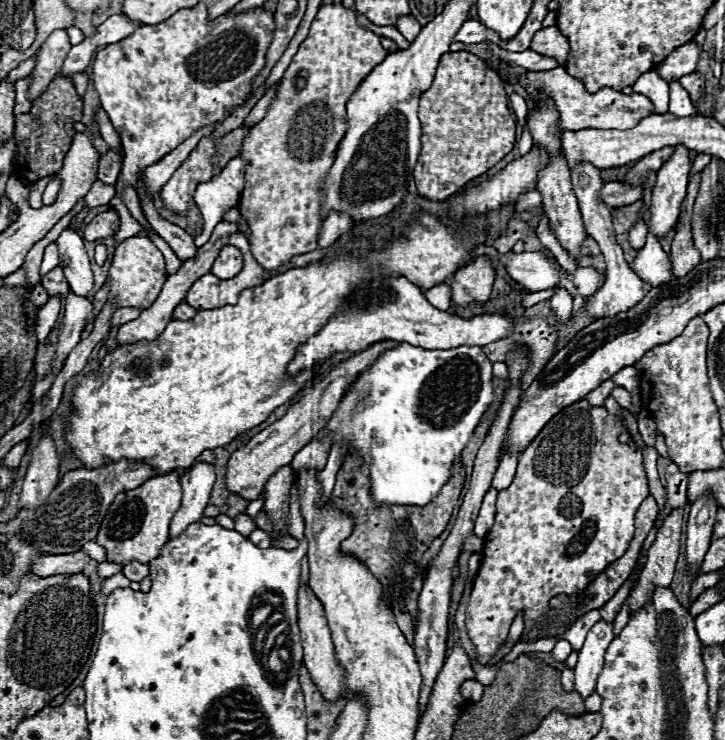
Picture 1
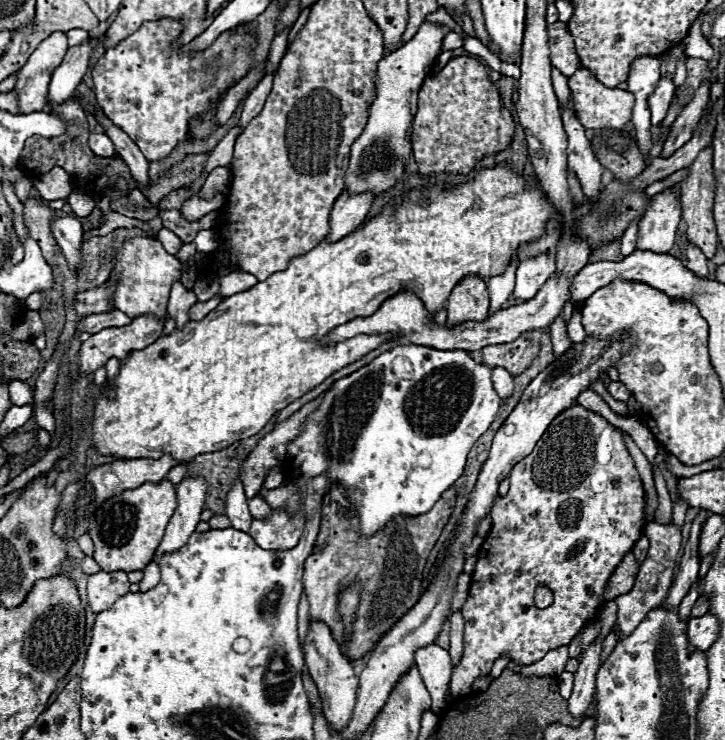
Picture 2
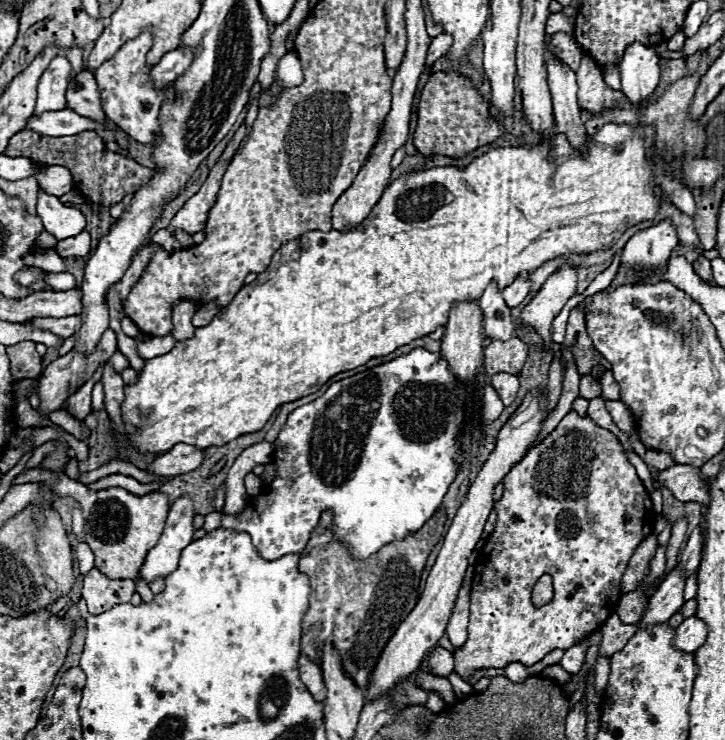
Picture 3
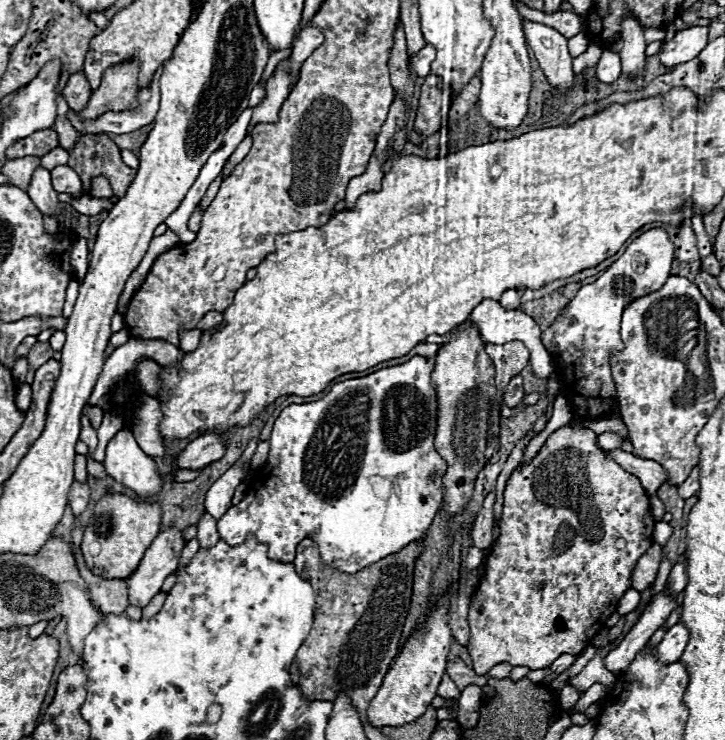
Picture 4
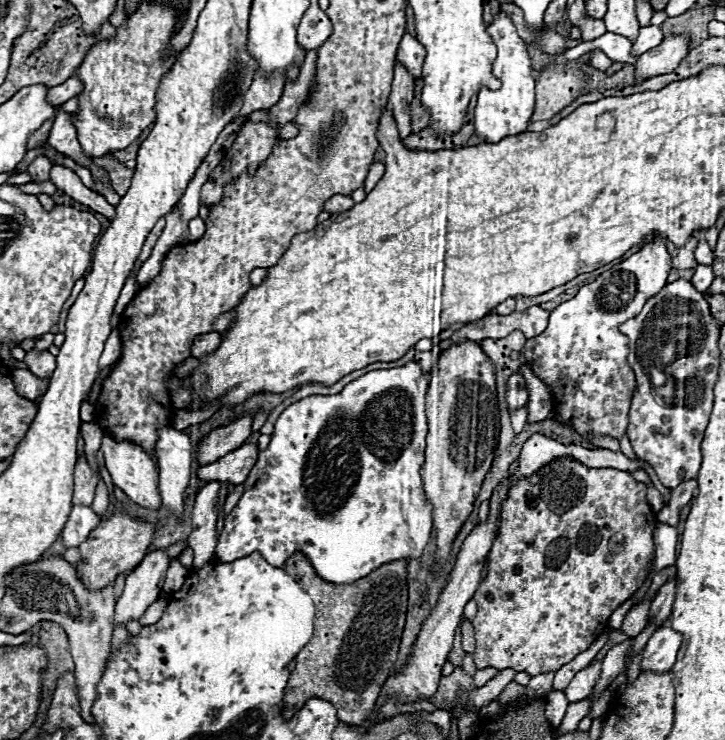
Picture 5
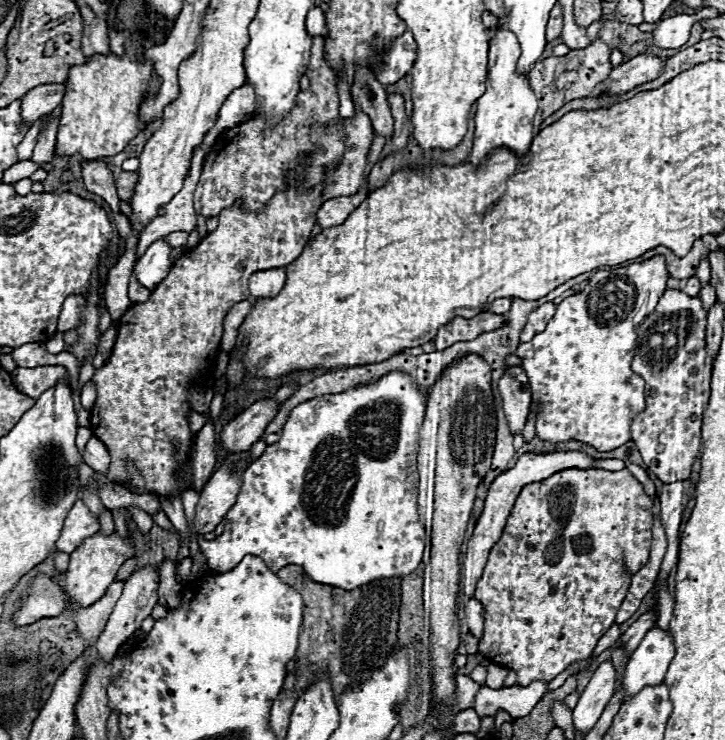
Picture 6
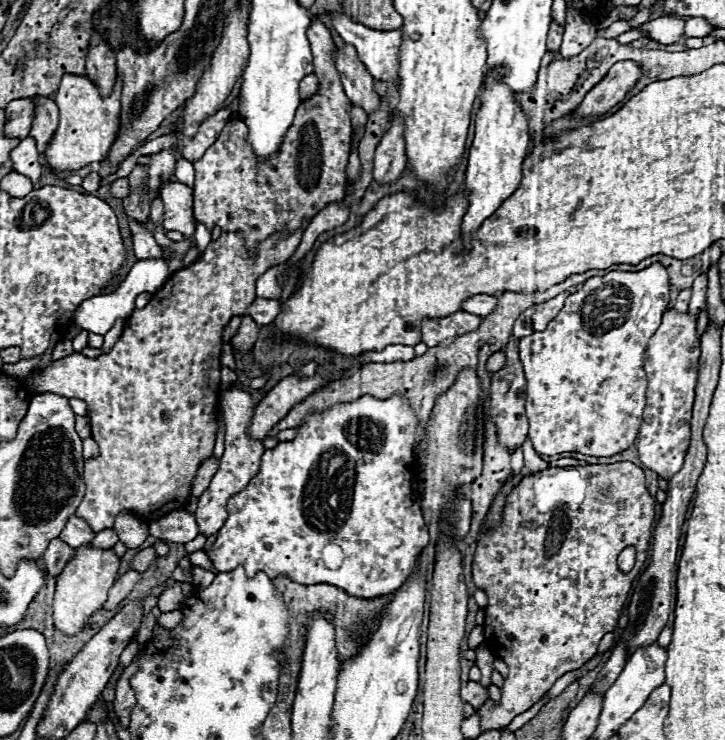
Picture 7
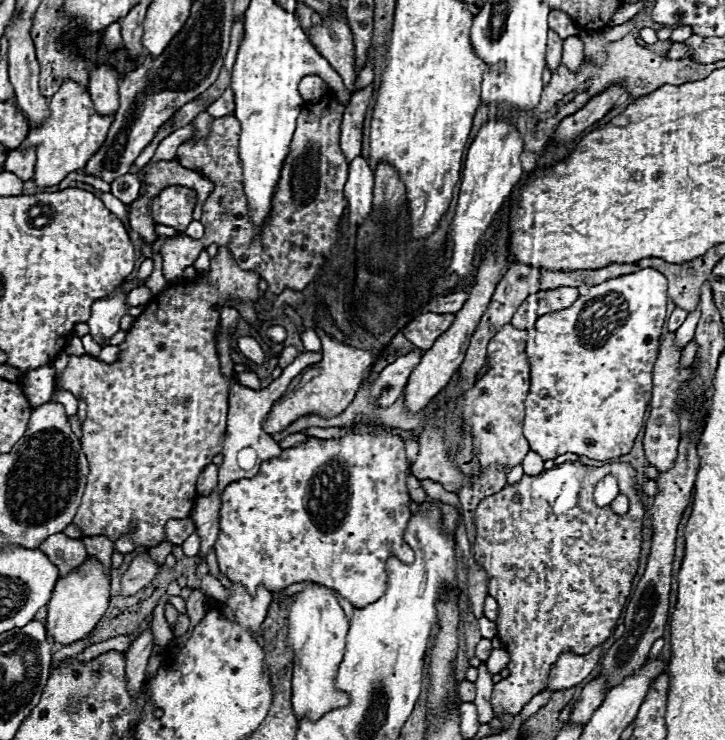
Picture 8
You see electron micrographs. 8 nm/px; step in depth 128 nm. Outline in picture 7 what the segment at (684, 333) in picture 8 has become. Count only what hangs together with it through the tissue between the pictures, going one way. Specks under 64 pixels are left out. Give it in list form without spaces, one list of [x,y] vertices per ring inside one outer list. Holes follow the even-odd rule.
[[[706,274],[698,276],[698,278],[694,280],[694,284],[692,284],[690,314],[692,314],[692,316],[696,316],[696,318],[698,318],[698,314],[700,314],[700,312],[704,310],[704,306],[706,306],[706,284],[708,284],[708,280],[706,280]]]

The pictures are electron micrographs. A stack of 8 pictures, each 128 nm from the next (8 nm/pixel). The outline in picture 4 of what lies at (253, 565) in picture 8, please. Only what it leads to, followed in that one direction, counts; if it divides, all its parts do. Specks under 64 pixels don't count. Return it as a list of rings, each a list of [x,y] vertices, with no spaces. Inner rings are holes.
[[[414,356],[400,366],[382,368],[378,372],[364,376],[364,378],[354,378],[354,380],[344,380],[340,384],[334,384],[334,388],[324,398],[320,398],[316,402],[288,404],[274,422],[272,436],[270,436],[270,454],[268,454],[266,464],[262,468],[254,470],[254,476],[248,484],[248,492],[246,492],[244,500],[240,504],[232,506],[218,520],[218,532],[220,532],[222,540],[226,540],[226,544],[230,544],[230,546],[238,546],[238,544],[246,542],[248,534],[252,534],[256,538],[256,542],[268,546],[268,558],[288,564],[294,560],[296,546],[304,538],[314,538],[314,542],[320,550],[322,562],[326,566],[338,570],[338,572],[346,572],[346,574],[356,574],[362,568],[366,568],[366,566],[370,566],[370,564],[374,564],[374,562],[378,562],[378,560],[382,560],[394,552],[400,552],[406,544],[422,540],[426,530],[430,528],[436,512],[442,506],[442,482],[432,480],[432,474],[434,472],[440,474],[446,470],[446,462],[434,450],[434,430],[436,430],[436,408],[438,408],[438,404],[436,404],[436,392],[430,386],[430,374],[432,374],[432,362],[428,362],[422,356]]]

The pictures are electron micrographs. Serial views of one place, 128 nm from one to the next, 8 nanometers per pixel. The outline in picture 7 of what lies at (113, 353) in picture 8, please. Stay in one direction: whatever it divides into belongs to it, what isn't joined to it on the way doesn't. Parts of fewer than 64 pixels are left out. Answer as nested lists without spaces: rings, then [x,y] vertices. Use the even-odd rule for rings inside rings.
[[[118,320],[118,322],[116,322],[116,326],[114,326],[106,336],[104,336],[104,346],[102,346],[102,352],[104,352],[104,354],[108,354],[108,352],[112,350],[112,346],[118,342],[118,338],[120,338],[122,330],[124,330],[124,322],[122,322],[122,320]]]

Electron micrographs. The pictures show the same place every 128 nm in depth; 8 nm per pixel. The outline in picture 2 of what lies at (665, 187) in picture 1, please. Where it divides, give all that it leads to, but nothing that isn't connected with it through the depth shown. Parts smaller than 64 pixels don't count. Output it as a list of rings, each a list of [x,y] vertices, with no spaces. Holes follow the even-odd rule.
[[[672,188],[654,196],[648,212],[638,224],[638,248],[646,248],[650,252],[668,252],[676,242],[676,230],[682,216],[680,194]]]

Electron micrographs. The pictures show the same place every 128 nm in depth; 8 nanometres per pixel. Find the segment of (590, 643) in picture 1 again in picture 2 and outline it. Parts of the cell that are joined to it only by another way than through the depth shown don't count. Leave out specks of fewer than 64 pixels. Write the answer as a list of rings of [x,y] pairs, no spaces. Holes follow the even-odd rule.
[[[594,640],[590,648],[584,652],[578,672],[574,674],[574,690],[572,690],[572,696],[568,698],[568,710],[574,718],[584,718],[592,702],[592,696],[596,690],[594,678],[600,666],[600,650],[602,650],[602,642]]]

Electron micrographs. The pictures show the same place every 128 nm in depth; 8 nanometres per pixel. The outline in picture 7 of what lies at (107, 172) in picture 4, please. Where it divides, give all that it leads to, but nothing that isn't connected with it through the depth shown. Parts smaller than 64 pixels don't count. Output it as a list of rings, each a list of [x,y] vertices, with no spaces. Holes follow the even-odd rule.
[[[136,166],[136,168],[130,172],[128,180],[130,180],[130,196],[124,198],[124,212],[128,214],[128,218],[132,218],[132,220],[136,220],[136,222],[146,222],[148,216],[150,216],[150,204],[160,196],[160,192],[158,192],[158,190],[150,192],[150,190],[146,188],[146,166]]]

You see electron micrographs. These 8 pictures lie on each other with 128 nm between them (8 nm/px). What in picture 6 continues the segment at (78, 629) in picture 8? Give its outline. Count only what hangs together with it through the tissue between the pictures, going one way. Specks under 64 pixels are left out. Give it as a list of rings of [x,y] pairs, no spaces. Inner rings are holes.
[[[100,532],[92,538],[86,538],[82,546],[78,546],[70,554],[70,566],[64,572],[64,590],[70,598],[74,598],[80,606],[90,606],[94,600],[100,600],[106,594],[106,588],[116,580],[118,568],[136,554],[134,544],[130,540],[120,540],[118,534],[102,536]]]

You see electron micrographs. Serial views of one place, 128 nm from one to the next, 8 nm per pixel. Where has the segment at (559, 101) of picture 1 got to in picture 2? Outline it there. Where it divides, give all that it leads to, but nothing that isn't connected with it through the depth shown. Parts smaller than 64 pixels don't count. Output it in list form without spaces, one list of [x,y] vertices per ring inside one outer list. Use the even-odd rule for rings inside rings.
[[[586,68],[576,70],[570,76],[568,86],[574,98],[574,112],[584,124],[584,128],[624,128],[628,126],[630,116],[632,116],[632,106],[634,106],[634,96],[628,90],[604,86],[602,82],[594,80],[592,72]]]

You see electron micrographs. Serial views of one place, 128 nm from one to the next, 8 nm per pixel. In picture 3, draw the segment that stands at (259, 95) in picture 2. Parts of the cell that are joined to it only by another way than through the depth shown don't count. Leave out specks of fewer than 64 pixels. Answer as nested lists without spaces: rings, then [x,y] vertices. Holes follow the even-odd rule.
[[[242,124],[238,134],[234,136],[234,140],[230,142],[230,146],[224,150],[224,154],[220,156],[220,160],[216,162],[216,166],[210,170],[208,174],[208,180],[200,186],[200,190],[184,204],[184,208],[172,218],[170,226],[166,228],[172,236],[176,236],[176,230],[184,230],[188,234],[194,234],[194,232],[200,232],[206,224],[206,214],[208,210],[212,208],[212,204],[216,202],[216,194],[220,190],[220,182],[222,182],[222,176],[226,172],[226,166],[228,166],[228,160],[234,156],[238,144],[242,142],[246,134],[246,126]]]

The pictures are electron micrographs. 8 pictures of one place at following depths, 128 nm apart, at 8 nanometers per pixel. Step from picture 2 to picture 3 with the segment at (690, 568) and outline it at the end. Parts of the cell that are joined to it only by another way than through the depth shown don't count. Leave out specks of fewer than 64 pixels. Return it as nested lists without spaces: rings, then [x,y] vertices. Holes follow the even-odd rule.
[[[676,568],[674,572],[670,572],[662,580],[662,584],[656,588],[652,598],[648,600],[648,606],[646,606],[646,612],[640,620],[640,624],[642,626],[664,624],[670,616],[674,616],[686,602],[684,600],[684,584],[686,584],[686,578],[684,578],[682,570]]]

